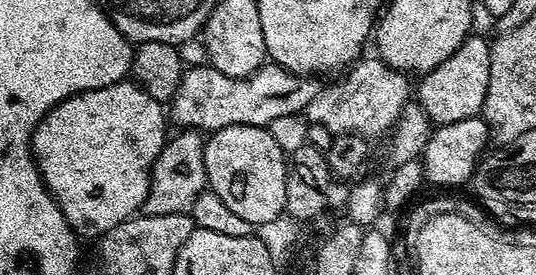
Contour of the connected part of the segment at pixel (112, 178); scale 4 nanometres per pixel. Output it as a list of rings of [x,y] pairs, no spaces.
[[[121,80],[97,90],[83,90],[59,102],[36,125],[32,133],[32,156],[40,167],[45,186],[73,231],[102,235],[143,207],[152,183],[152,166],[166,141],[164,118],[166,122],[166,110],[161,102],[154,100],[135,81]]]

